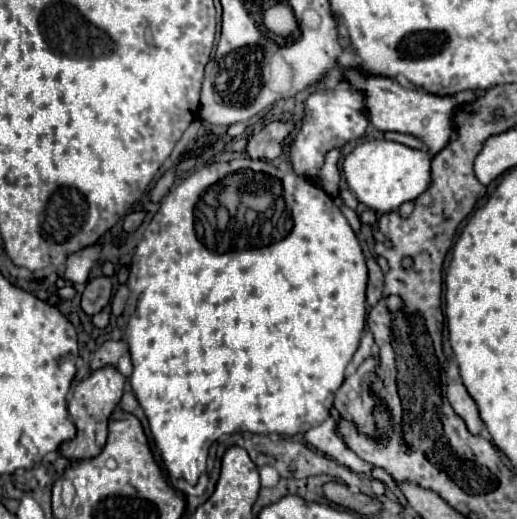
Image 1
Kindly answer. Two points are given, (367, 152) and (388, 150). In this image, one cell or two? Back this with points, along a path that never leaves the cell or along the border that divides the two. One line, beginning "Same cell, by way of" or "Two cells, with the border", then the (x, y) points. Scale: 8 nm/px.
Same cell, by way of (373, 145)

